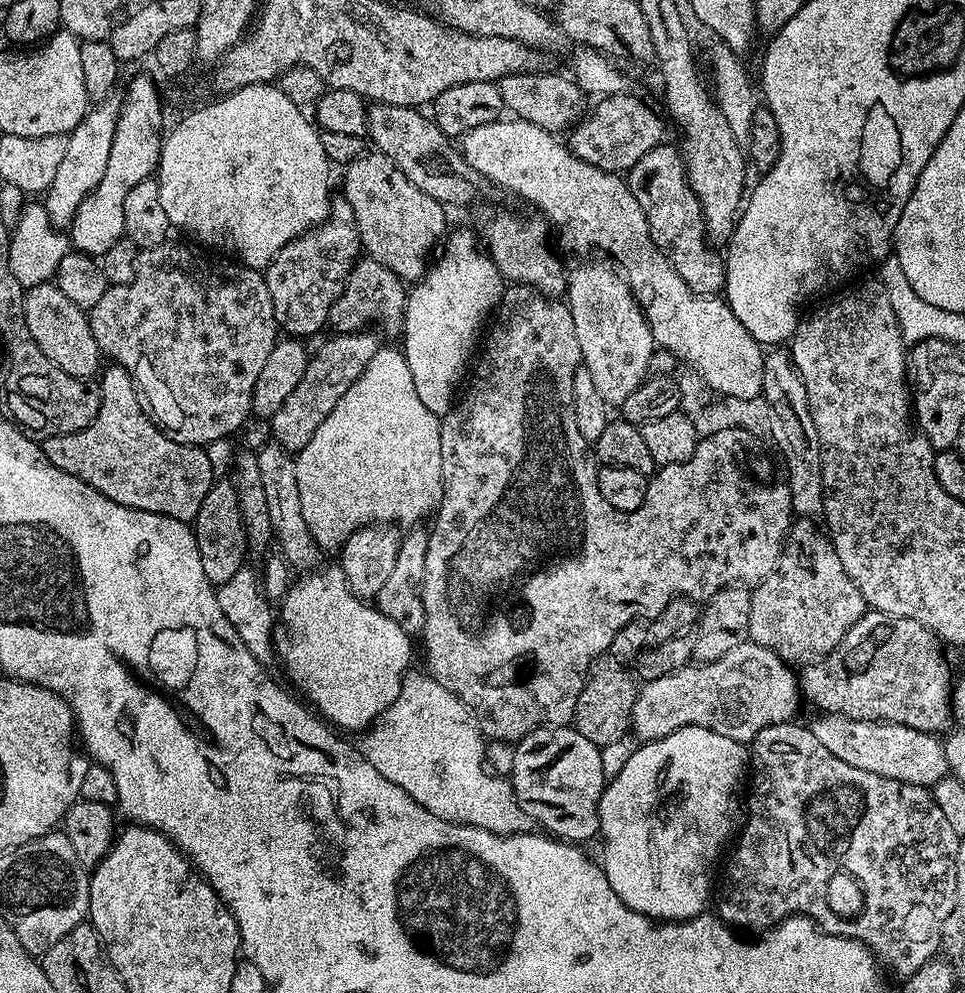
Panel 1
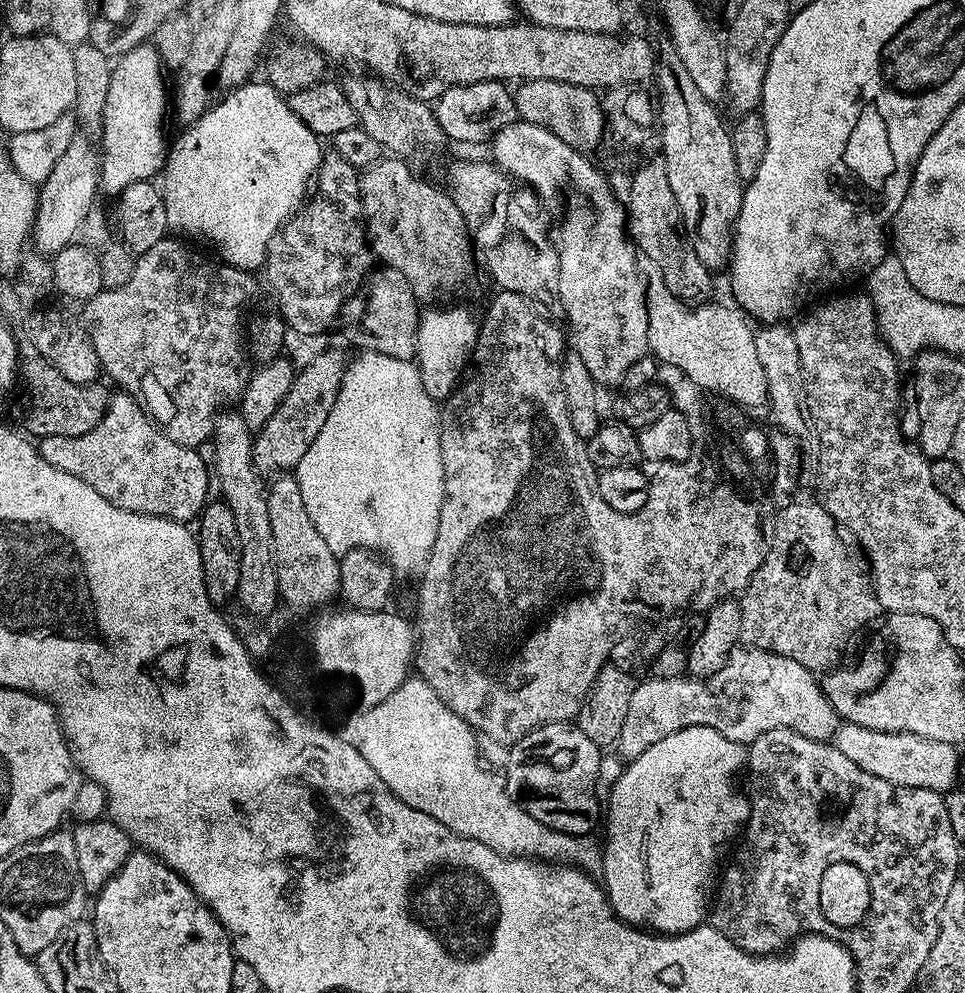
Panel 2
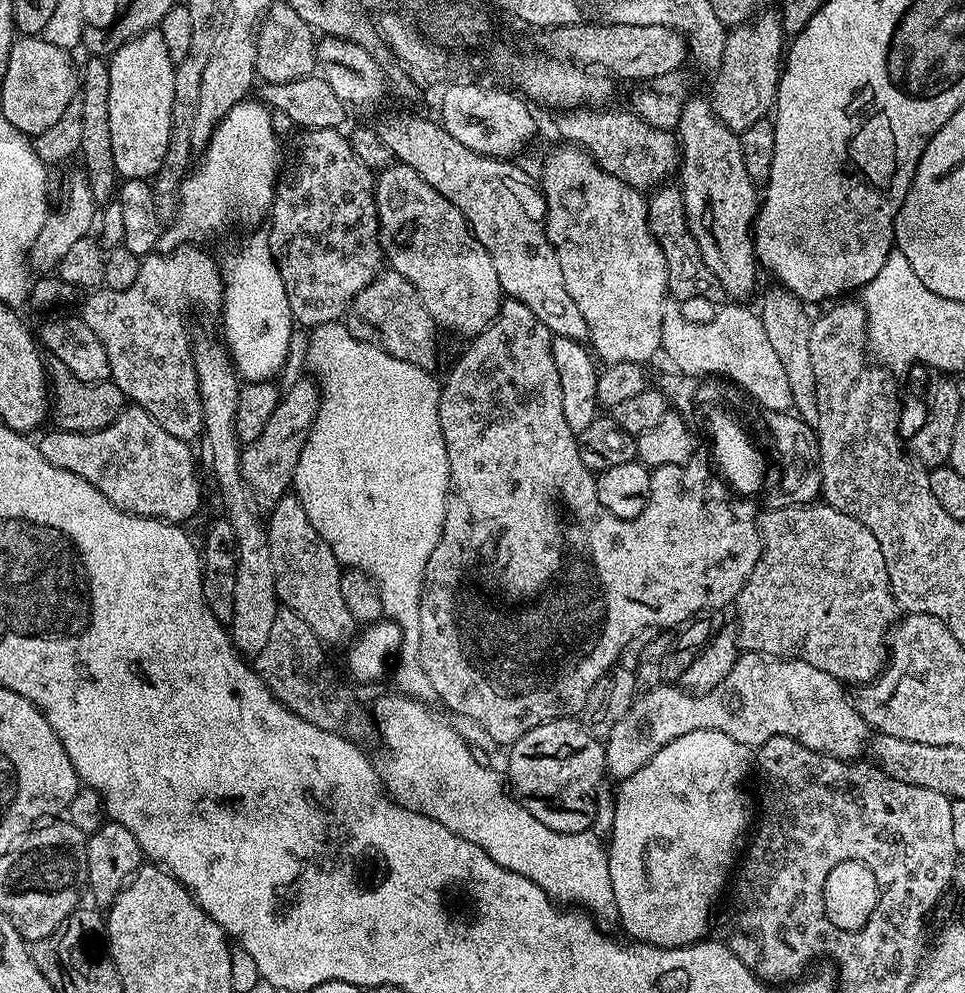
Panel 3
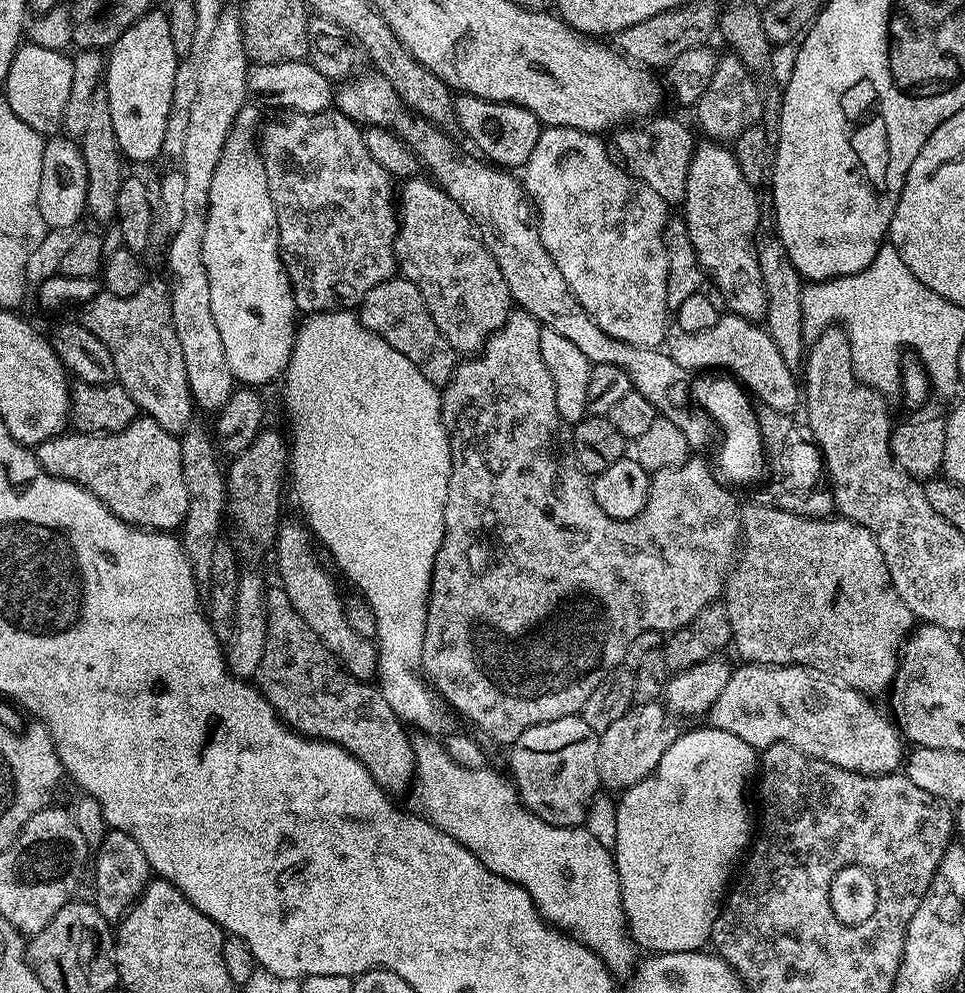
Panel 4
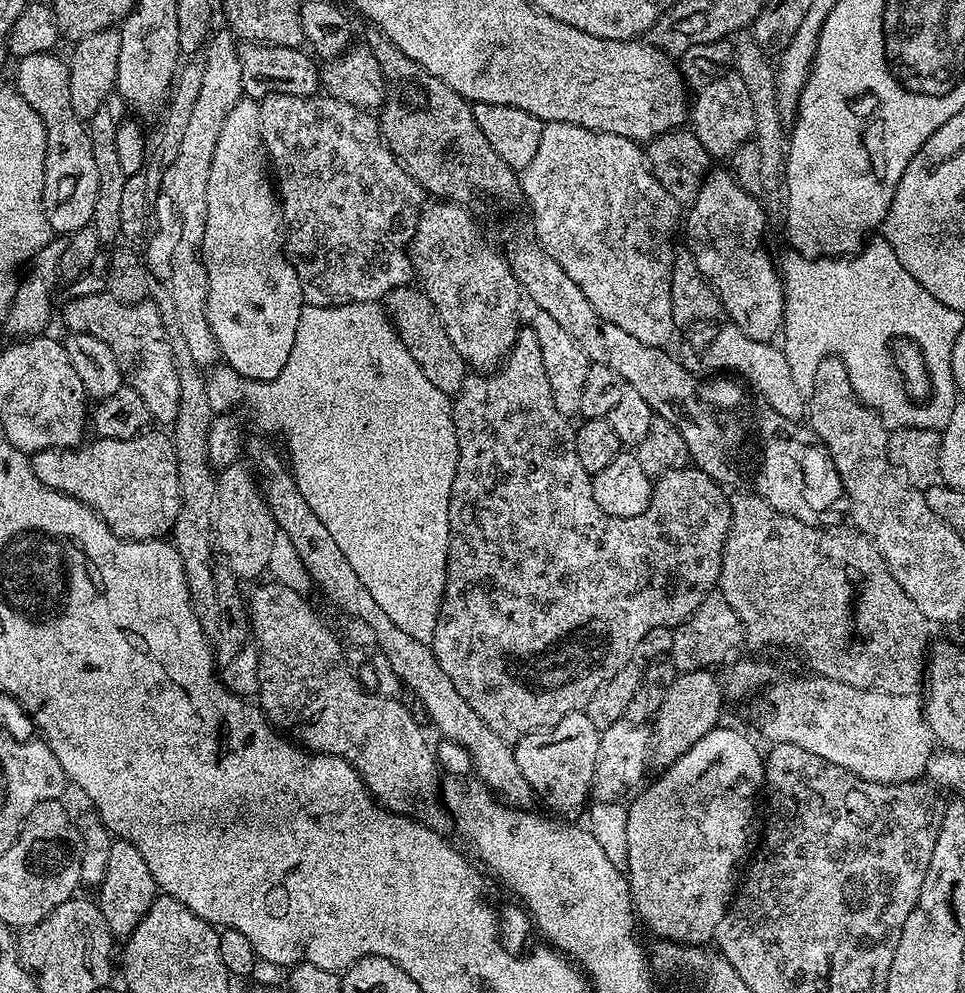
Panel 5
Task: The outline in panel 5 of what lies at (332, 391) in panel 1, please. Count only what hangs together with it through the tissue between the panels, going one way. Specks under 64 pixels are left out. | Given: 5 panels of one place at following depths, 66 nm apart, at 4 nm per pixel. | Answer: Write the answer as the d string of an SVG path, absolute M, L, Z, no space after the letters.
M237 462L229 468L219 469L216 476L216 515L212 522L215 555L228 556L227 567L241 581L255 581L260 578L255 576L265 575L277 534L276 523L268 512L268 503L260 493L260 485L251 467Z

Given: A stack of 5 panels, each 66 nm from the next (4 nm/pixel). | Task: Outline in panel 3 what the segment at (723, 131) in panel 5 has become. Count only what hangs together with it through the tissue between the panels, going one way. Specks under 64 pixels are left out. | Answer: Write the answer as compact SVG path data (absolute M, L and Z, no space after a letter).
M757 11L747 23L733 27L726 38L726 50L722 50L722 62L715 69L716 81L712 84L710 103L712 113L734 133L745 132L754 122L765 119L776 102L776 84L782 71L782 53L786 48L786 33L780 25L779 11Z

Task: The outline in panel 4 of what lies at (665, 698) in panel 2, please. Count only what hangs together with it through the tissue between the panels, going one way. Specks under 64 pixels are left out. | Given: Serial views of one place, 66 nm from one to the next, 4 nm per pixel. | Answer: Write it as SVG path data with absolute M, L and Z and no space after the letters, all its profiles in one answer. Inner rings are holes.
M745 663L744 668L737 667L732 673L730 682L726 682L726 690L722 690L722 694L718 698L718 702L714 702L712 711L707 713L706 720L713 728L721 728L730 734L734 734L738 738L742 738L742 742L746 742L751 748L763 750L772 744L789 744L798 750L802 750L807 756L813 756L819 760L830 762L834 766L842 766L851 772L864 772L868 776L883 776L892 774L897 771L905 763L906 760L906 740L902 735L899 727L895 723L892 724L871 704L869 697L863 692L859 692L857 688L847 688L845 684L827 676L824 672L813 672L810 668L803 666L769 666L767 664ZM663 703L636 704L629 708L626 714L622 714L622 718L618 718L618 722L614 722L614 726L599 733L598 770L601 785L608 790L613 790L612 788L623 790L642 782L642 778L646 778L656 769L662 754L666 754L666 750L675 742L678 735L678 727L676 728L675 722L677 723Z

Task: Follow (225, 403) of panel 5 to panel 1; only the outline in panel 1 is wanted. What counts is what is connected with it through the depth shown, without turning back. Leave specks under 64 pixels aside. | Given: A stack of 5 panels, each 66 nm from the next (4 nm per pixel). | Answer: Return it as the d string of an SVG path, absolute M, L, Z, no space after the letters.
M381 346L370 358L370 366L342 394L338 406L330 410L326 422L314 430L314 438L295 457L302 517L319 549L339 549L350 534L369 524L416 526L427 512L435 513L444 492L440 421L441 417L426 410L418 399L403 351L399 347Z

